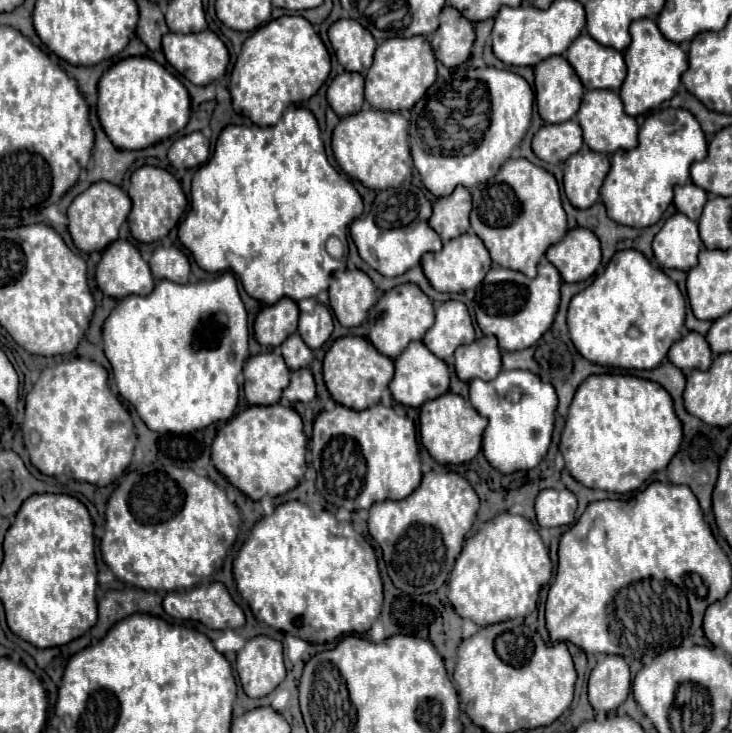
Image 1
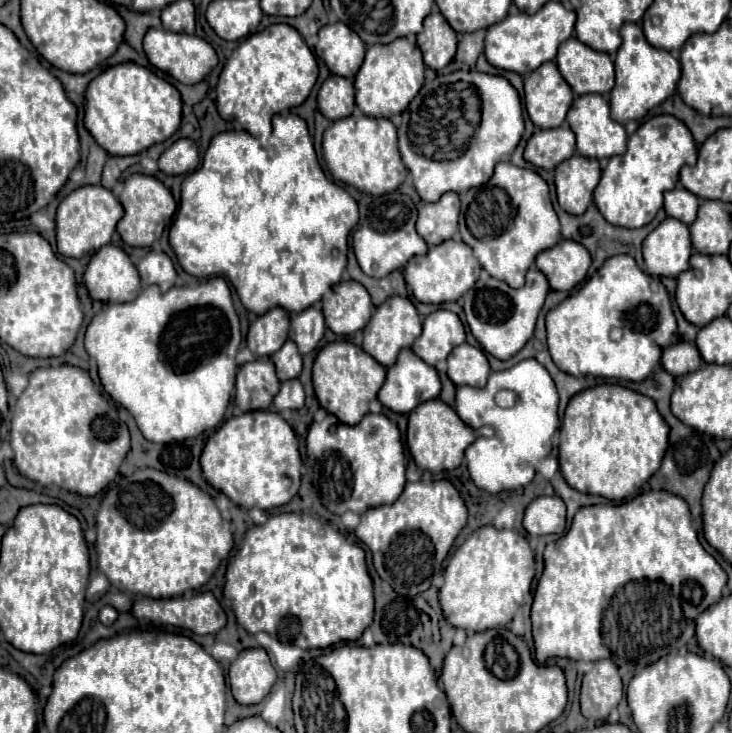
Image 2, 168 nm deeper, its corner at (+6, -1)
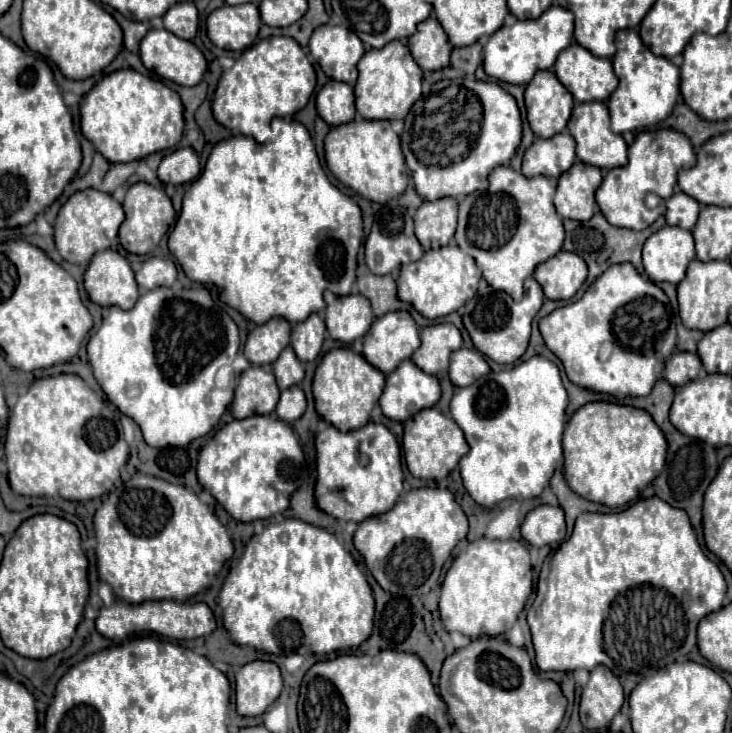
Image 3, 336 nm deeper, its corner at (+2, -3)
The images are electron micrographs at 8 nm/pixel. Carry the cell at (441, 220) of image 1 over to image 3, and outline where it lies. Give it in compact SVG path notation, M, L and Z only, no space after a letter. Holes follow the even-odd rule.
M445 197L441 201L423 201L413 217L415 235L423 249L439 249L451 243L455 227L457 227L457 201L451 197Z

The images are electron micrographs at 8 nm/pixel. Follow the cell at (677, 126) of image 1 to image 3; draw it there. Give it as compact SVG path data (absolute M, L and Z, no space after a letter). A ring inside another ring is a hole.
M673 129L643 131L635 137L635 143L629 147L629 163L625 167L609 169L605 173L601 187L595 191L595 201L611 225L641 231L649 227L659 215L665 213L663 205L649 209L645 205L645 195L655 193L663 199L671 197L679 169L689 169L693 165L695 165L695 153L687 137L681 137L681 133Z

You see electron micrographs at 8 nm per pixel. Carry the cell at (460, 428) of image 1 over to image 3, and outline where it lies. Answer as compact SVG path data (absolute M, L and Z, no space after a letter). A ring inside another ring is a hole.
M435 407L423 409L421 413L413 415L409 421L405 421L405 433L403 433L403 451L405 451L405 463L413 477L417 479L445 479L449 471L453 471L459 463L459 459L469 451L469 445L459 429L459 425L445 417Z

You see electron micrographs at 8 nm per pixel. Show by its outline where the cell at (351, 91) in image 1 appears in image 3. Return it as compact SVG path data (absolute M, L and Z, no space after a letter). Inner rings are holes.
M329 81L321 87L315 97L319 117L333 125L343 125L355 117L355 97L353 89L341 81Z

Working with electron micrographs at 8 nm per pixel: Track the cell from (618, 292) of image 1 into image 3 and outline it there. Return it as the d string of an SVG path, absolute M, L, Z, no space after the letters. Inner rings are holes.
M631 263L611 265L601 277L591 283L581 299L543 317L539 321L539 331L545 339L545 345L561 359L571 383L617 399L649 395L653 385L663 377L665 361L673 353L677 343L673 313L667 295L653 281L641 277Z

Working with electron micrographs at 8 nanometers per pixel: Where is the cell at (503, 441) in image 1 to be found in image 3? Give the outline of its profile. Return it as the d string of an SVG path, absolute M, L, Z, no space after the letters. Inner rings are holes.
M539 355L511 369L499 373L487 373L485 377L481 377L481 381L475 381L465 389L455 389L449 413L453 421L461 427L465 441L469 445L469 453L463 455L459 461L459 471L463 487L477 505L493 507L503 499L517 499L517 497L533 499L543 493L543 489L549 485L549 479L557 469L557 463L563 459L561 437L563 437L563 427L567 423L565 415L567 401L569 399L561 383L559 367L553 361ZM521 467L525 469L525 475L517 475Z

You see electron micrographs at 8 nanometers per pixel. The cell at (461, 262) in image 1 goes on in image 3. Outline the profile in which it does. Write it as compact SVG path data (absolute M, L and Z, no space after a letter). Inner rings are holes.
M447 245L437 251L425 251L419 261L401 265L397 279L397 299L411 303L425 319L439 319L461 309L477 293L481 271L473 257L461 251L457 245Z

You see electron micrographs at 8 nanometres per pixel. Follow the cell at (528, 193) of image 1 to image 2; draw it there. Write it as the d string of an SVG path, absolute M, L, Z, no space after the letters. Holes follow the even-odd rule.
M503 161L497 163L495 175L487 185L461 193L459 231L483 269L511 287L523 287L525 273L533 265L537 253L553 247L561 239L559 219L545 179L531 169Z

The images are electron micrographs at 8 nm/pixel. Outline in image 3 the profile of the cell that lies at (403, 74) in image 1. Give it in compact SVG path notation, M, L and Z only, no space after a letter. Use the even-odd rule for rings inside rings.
M391 41L381 49L369 49L357 63L359 79L355 85L355 107L363 119L405 119L413 103L421 97L423 71L413 61L409 47Z

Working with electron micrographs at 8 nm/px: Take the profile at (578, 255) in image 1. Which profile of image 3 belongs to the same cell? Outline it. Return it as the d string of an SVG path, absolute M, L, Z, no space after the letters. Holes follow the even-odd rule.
M559 251L549 261L535 269L535 281L541 285L547 299L567 301L571 299L587 277L587 265L577 253Z

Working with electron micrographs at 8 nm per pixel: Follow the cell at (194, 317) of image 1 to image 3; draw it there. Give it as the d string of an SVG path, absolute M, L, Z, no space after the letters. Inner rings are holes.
M176 262L176 267L178 270L178 281L186 289L179 289L179 287L161 287L161 289L153 289L145 295L139 297L137 305L129 311L123 311L119 307L107 307L105 309L105 315L103 315L103 323L99 327L99 331L89 339L87 343L87 357L89 357L89 363L93 367L93 375L97 379L97 383L101 385L101 389L105 391L107 399L127 417L131 417L143 431L143 437L147 441L147 445L151 447L185 447L189 445L193 439L197 437L203 437L207 435L215 425L217 421L221 419L221 415L225 413L225 409L229 407L229 403L232 402L234 396L234 389L237 381L231 382L229 380L229 375L231 375L231 369L233 364L233 359L239 351L239 331L237 331L237 325L233 323L233 319L223 311L221 305L217 305L211 297L211 293L205 289L204 285L190 281L190 279L185 275L184 271L180 265Z

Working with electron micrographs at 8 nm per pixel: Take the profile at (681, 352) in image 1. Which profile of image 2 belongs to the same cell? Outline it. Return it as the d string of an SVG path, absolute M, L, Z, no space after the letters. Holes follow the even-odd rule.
M679 341L675 345L669 345L663 351L661 365L665 371L669 371L673 377L681 377L689 371L697 371L701 367L703 359L697 351L697 347L689 341Z

